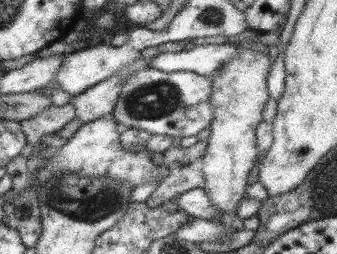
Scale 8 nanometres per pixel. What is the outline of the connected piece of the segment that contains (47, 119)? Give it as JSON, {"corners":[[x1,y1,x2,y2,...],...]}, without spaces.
{"corners":[[72,100,62,106,51,105,45,108,40,114,32,118,21,120,21,131,26,137,26,144,20,154,28,159,32,152,32,146,40,141,45,134,53,134,64,124,75,118,75,108]]}

